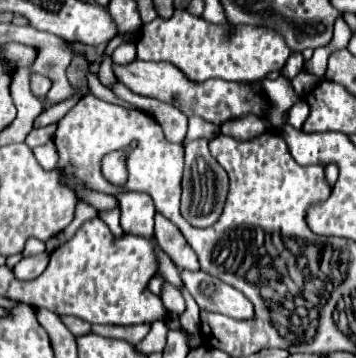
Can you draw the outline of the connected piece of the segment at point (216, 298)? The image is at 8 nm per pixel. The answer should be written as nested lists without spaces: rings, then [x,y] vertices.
[[[180,271],[180,279],[190,295],[196,299],[202,311],[222,313],[222,315],[254,315],[252,303],[234,287],[214,279],[204,271]]]

